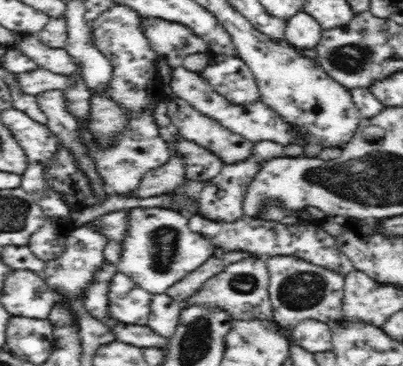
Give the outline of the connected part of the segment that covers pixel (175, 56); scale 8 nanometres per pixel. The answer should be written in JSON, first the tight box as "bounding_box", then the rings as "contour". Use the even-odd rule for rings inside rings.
{"bounding_box":[142,18,210,69],"contour":[[[163,18],[142,19],[142,30],[152,50],[167,60],[172,69],[182,66],[184,58],[190,54],[210,53],[208,45],[187,26]]]}

